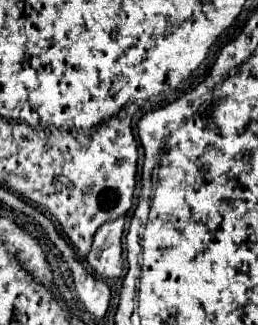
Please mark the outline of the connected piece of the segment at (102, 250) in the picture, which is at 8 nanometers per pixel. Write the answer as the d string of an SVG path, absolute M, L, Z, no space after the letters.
M125 215L117 221L107 221L97 229L93 237L93 247L87 255L89 267L95 271L97 277L103 281L117 279L123 271L123 247L121 247L121 235L123 235Z

